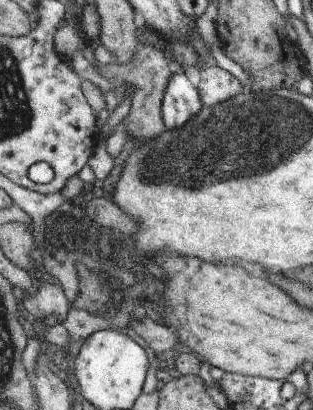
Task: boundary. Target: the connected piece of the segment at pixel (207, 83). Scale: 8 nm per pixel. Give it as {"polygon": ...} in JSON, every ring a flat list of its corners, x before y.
{"polygon":[[215,64,200,69,200,81,196,87,203,103,211,108,231,102,245,90,233,74]]}

